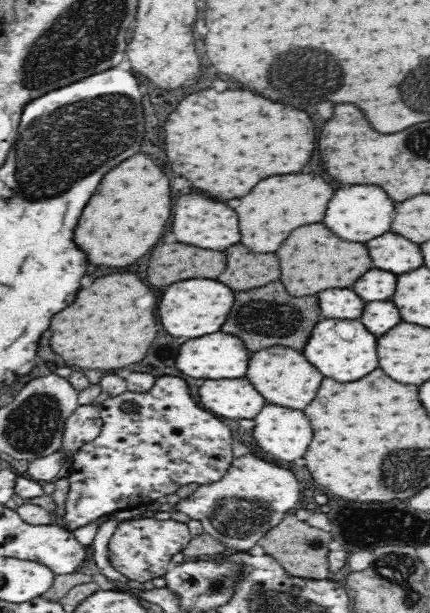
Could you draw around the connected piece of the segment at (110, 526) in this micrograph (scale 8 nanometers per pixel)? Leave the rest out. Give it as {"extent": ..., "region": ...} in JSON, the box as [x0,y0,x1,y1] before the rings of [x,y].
{"extent":[91,504,150,583],"region":[[[144,504],[142,506],[117,511],[112,514],[112,518],[102,522],[102,524],[97,527],[97,532],[91,545],[94,547],[94,558],[97,568],[99,568],[99,571],[109,580],[120,580],[124,583],[127,581],[127,578],[118,573],[118,571],[110,565],[110,561],[108,560],[110,537],[122,521],[146,517],[149,508],[150,505]]]}

